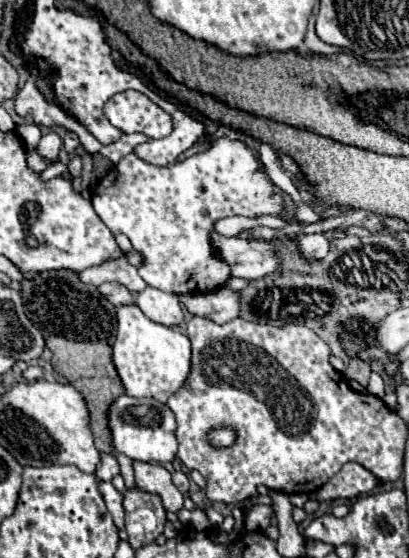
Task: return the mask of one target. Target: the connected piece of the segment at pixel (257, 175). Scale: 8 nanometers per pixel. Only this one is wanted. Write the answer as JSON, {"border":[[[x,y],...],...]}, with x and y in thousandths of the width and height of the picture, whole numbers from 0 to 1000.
{"border":[[[557,247],[528,251],[504,272],[416,297],[372,297],[328,276],[303,280],[235,333],[225,344],[225,366],[244,394],[279,416],[303,416],[323,441],[352,455],[357,473],[337,484],[362,513],[377,513],[421,527],[504,527],[548,513],[562,498],[562,477],[543,470],[513,444],[513,416],[528,394],[553,387],[626,391],[641,384],[685,387],[689,355],[665,344],[660,319],[631,301],[636,287],[616,269]]]}

